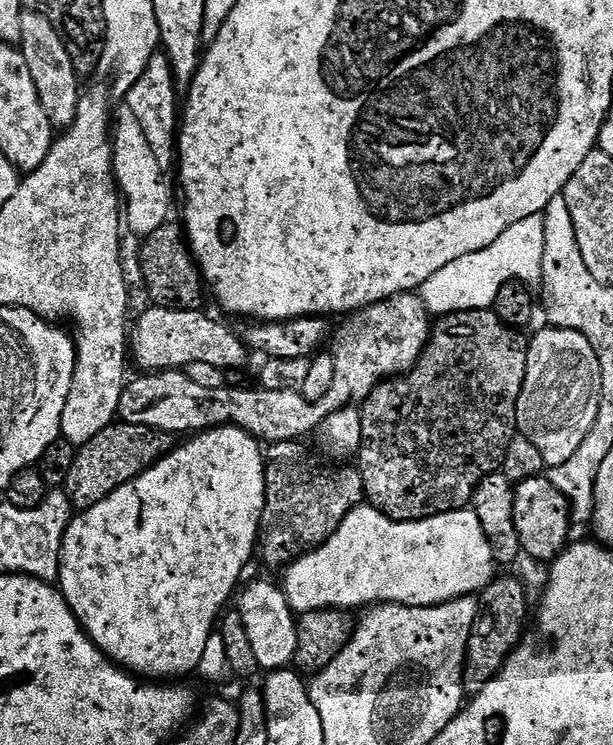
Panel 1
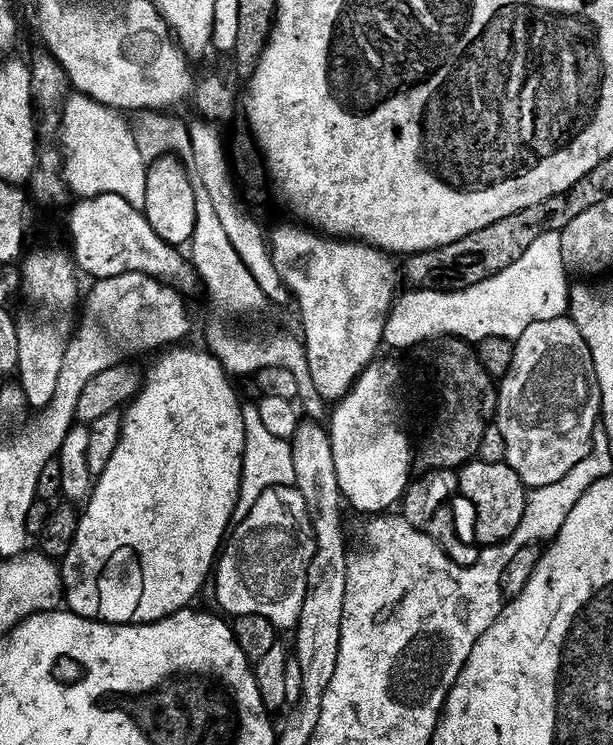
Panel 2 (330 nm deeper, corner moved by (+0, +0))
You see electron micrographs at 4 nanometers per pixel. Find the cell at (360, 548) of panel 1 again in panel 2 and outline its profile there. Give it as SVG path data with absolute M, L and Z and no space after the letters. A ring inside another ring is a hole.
M296 487L289 488L272 488L266 489L250 514L246 516L246 520L241 525L233 527L230 535L227 537L226 543L223 545L222 551L217 559L214 569L214 584L216 580L216 600L225 608L223 611L229 617L238 616L261 616L266 618L278 630L295 629L300 623L300 615L302 614L302 602L306 602L306 590L308 589L308 571L310 570L310 562L314 558L314 550L316 549L316 535L312 533L312 523L308 517L306 510L306 498L302 498L302 494Z

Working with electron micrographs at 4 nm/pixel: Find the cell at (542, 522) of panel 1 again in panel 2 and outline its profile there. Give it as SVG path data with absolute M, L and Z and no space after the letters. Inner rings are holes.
M479 458L467 463L459 469L459 495L465 496L476 511L476 540L480 546L495 546L510 540L514 530L522 522L529 489L524 487L522 478L514 474L514 470L506 462L482 462Z

